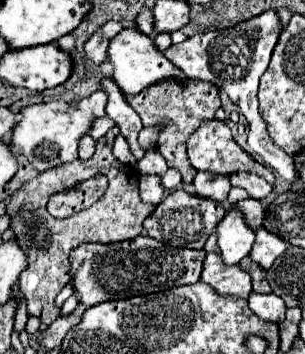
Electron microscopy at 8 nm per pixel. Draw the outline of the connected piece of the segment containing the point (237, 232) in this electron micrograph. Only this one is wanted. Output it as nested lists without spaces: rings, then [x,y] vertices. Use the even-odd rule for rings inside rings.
[[[230,210],[218,224],[218,246],[226,264],[238,264],[250,254],[254,244],[254,230],[246,226],[240,210]]]

